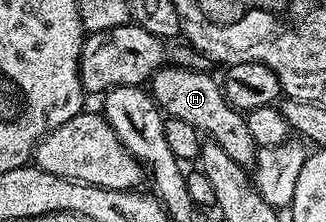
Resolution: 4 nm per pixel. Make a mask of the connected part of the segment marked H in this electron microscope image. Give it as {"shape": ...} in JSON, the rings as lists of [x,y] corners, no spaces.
{"shape":[[[163,66],[150,77],[148,91],[167,117],[180,118],[180,122],[188,122],[188,126],[200,134],[208,134],[209,139],[215,140],[228,153],[232,162],[243,166],[253,165],[260,146],[248,131],[245,115],[228,103],[226,95],[222,93],[221,83],[213,80],[206,70]]]}

